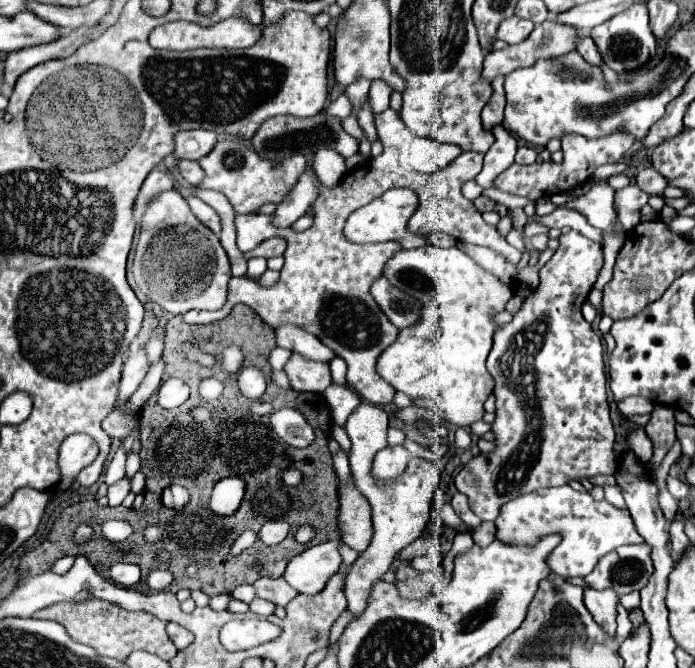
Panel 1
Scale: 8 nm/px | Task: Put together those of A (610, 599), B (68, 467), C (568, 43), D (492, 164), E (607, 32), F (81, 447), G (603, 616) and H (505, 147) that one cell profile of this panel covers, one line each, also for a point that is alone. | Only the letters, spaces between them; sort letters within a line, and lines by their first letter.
A G
B F
C
D H
E

